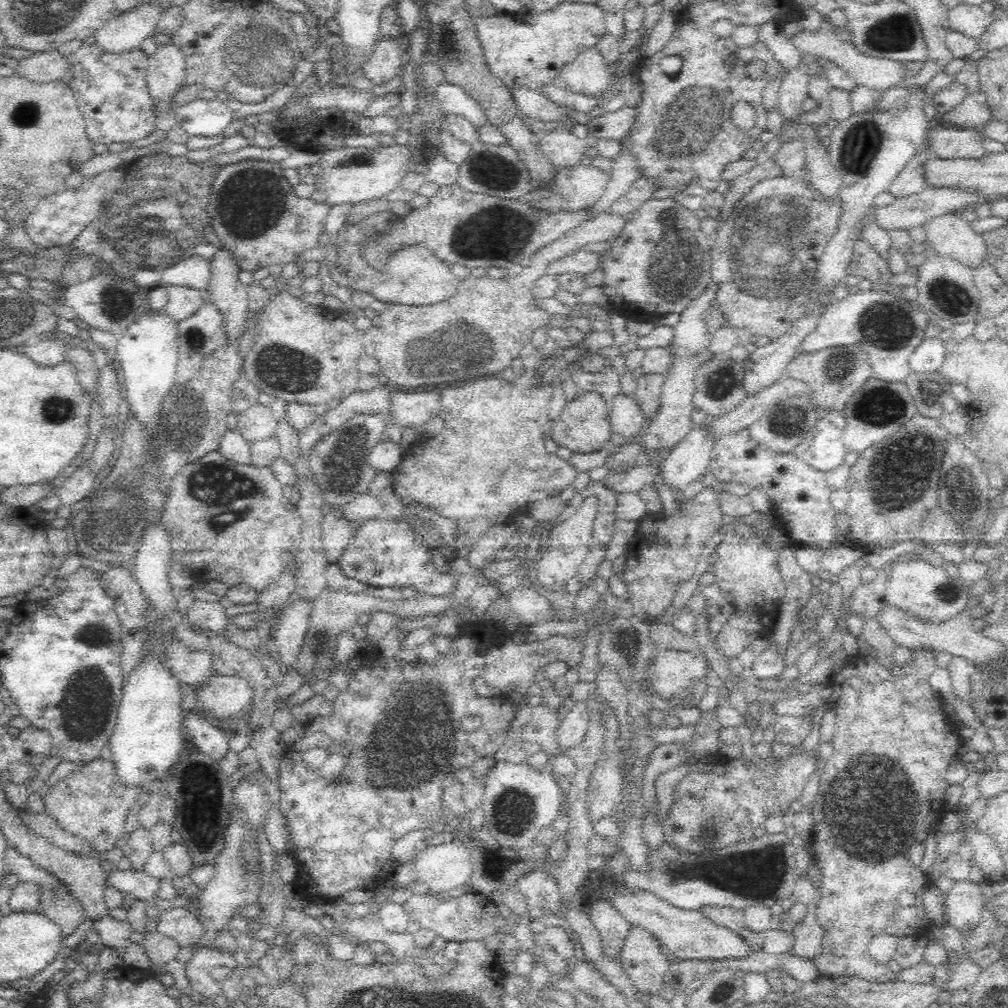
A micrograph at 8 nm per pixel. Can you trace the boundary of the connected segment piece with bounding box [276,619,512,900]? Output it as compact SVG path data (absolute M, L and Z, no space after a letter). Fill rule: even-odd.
M486 619L471 622L458 622L454 632L458 635L458 642L456 642L448 652L446 652L446 650L442 651L440 658L438 658L436 662L432 662L432 664L420 663L417 660L414 662L403 662L397 658L390 658L390 660L379 662L377 659L374 660L374 656L368 656L366 662L362 664L364 670L358 670L356 674L350 675L350 688L348 687L348 690L346 688L344 691L340 691L333 700L332 711L329 715L323 716L322 714L319 714L308 723L306 735L300 741L288 746L289 750L285 754L284 760L280 762L280 766L278 766L278 773L280 774L278 774L278 778L276 778L276 783L278 783L277 792L280 792L281 812L285 819L286 828L288 828L285 830L287 833L285 833L284 841L287 842L288 840L292 840L292 843L289 845L289 854L295 859L298 874L308 876L308 878L304 878L304 882L296 882L292 885L293 887L296 886L296 890L298 890L298 888L300 888L300 890L302 890L302 888L306 890L306 888L308 888L308 890L312 890L312 894L316 892L316 894L320 894L320 896L327 896L333 900L335 898L341 898L346 892L352 890L373 890L376 888L378 878L384 876L384 866L386 866L384 862L388 862L388 858L391 858L390 850L394 846L394 842L399 838L402 838L405 834L412 832L412 830L424 828L424 832L426 832L426 830L430 830L428 826L433 826L438 820L446 820L452 824L457 822L456 816L454 816L455 814L453 814L451 810L446 809L446 806L443 805L443 799L441 798L443 789L442 781L446 777L453 776L453 773L456 770L464 767L471 768L478 758L486 757L488 755L494 756L503 746L505 735L509 729L508 722L510 722L512 718L510 718L510 714L504 713L506 712L506 706L504 706L504 701L501 699L500 695L482 697L476 693L473 688L473 678L482 677L481 670L484 670L484 656L486 655L488 648L494 646L494 644L498 644L498 642L508 642L511 634L504 628L503 624ZM468 716L478 716L478 718L480 718L481 725L476 728L474 732L467 732L460 727L462 720L468 718ZM340 744L351 744L353 750L350 754L350 758L348 758L348 762L344 764L340 776L334 778L334 780L340 782L340 784L336 784L336 782L328 783L322 777L320 769L308 768L308 766L306 766L304 754L306 754L305 751L312 748L332 749L332 751L334 751L336 746L340 746Z

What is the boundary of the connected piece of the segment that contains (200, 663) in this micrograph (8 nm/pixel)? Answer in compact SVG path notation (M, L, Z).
M176 631L172 636L168 635L170 644L166 646L168 653L168 664L172 669L172 675L181 682L181 684L189 689L193 685L202 684L214 674L214 661L212 661L212 653L208 651L192 651L188 650L176 638Z

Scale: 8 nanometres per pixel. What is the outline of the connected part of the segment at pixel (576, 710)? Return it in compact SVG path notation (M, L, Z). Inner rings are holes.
M586 699L574 702L557 730L557 740L561 753L565 755L570 748L576 748L585 738L590 722L590 707Z

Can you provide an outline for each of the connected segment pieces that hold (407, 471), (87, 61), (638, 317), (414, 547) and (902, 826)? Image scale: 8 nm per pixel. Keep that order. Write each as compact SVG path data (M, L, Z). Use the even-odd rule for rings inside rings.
M528 341L521 346L519 357L521 358L521 368L523 369L516 374L514 382L507 382L504 378L500 377L500 375L489 375L480 376L470 381L466 380L466 382L470 382L470 384L464 382L452 382L452 386L439 388L439 391L442 392L442 396L440 396L440 406L442 406L442 410L438 416L442 416L441 420L444 420L441 431L437 435L424 436L419 443L411 446L405 451L403 459L400 461L400 466L392 470L392 484L398 497L421 502L421 504L424 504L424 507L430 508L430 510L434 510L434 512L438 512L440 516L444 516L444 518L454 518L454 520L458 522L458 530L456 531L456 534L454 534L453 540L442 543L445 545L455 544L456 546L460 546L454 550L454 559L468 559L469 553L471 552L470 546L476 544L482 536L486 536L486 531L491 525L498 522L512 521L518 514L525 513L527 506L531 503L530 495L533 492L543 490L544 492L547 492L548 495L560 495L563 490L566 490L568 486L573 484L574 479L578 474L576 465L574 465L572 461L562 460L562 458L558 458L558 454L550 453L546 450L546 440L551 436L553 424L553 421L548 417L548 413L552 394L554 394L554 386L552 386L550 382L542 384L542 382L540 382L540 377L542 375L540 375L539 372L540 366L545 363L547 354L544 353L542 349L536 348L536 346L532 344L532 341Z
M84 44L71 56L69 88L85 120L86 132L94 144L131 143L156 131L157 112L147 95L146 73L149 55L140 48L122 54L110 54Z
M650 199L625 216L622 232L613 238L611 246L600 256L599 268L604 273L601 288L610 309L625 319L642 322L655 320L670 312L681 313L694 303L711 284L712 239L700 229L694 211L673 199Z
M386 518L368 519L358 522L352 542L346 546L338 566L349 578L366 586L414 588L418 594L444 596L456 588L459 575L446 567L438 571L432 563L432 554L423 540L405 522Z
M930 648L914 649L914 653L908 658L906 664L899 667L897 671L892 668L884 667L880 661L876 661L872 657L866 660L856 660L856 672L852 676L848 676L842 684L840 684L840 700L836 700L836 704L832 706L836 712L836 730L834 730L834 738L832 738L832 756L828 757L822 763L822 772L820 775L819 794L822 792L824 800L814 799L812 805L809 806L810 814L814 818L814 836L810 842L810 852L812 854L811 863L819 868L820 872L820 888L817 905L815 906L816 918L818 923L824 929L823 937L819 944L819 951L813 956L814 964L821 975L841 975L848 973L858 977L864 977L876 982L892 981L895 974L888 969L887 966L882 968L882 963L874 960L869 953L869 944L874 938L881 934L890 934L894 936L908 936L908 934L916 934L924 924L928 924L926 920L926 912L924 912L924 894L926 894L926 882L924 874L919 867L914 866L914 860L910 856L906 856L906 852L910 852L910 848L920 842L923 842L924 832L928 829L934 829L938 826L938 820L942 819L949 807L945 804L946 789L949 787L943 778L946 770L950 768L950 764L959 759L958 749L962 748L962 732L959 732L959 722L956 718L950 718L946 712L942 711L942 698L932 690L930 684L930 676L934 669L938 667L936 664L936 652Z

